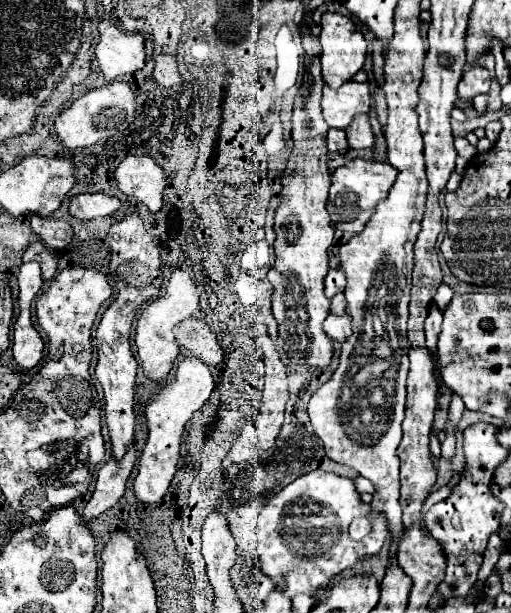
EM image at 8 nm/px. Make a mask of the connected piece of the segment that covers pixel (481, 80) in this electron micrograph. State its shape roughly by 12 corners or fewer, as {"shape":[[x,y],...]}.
{"shape":[[475,64],[465,70],[459,98],[471,100],[487,94],[491,84],[489,70]]}

